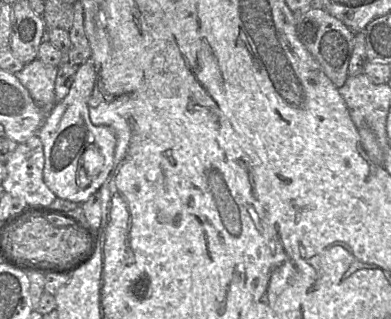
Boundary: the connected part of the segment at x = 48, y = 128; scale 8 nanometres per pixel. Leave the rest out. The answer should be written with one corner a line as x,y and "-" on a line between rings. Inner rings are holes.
93,62
79,65
69,93
54,105
37,133
44,150
44,182
63,203
86,202
106,182
113,168
116,137
110,128
94,125
89,117
88,102
95,81

